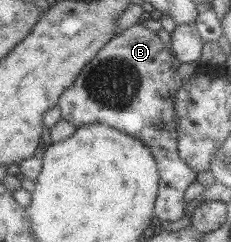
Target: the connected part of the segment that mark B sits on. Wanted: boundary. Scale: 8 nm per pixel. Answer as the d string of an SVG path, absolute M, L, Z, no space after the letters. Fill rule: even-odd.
M140 20L120 34L113 35L78 72L73 84L59 95L57 101L61 119L73 127L105 124L141 140L149 148L158 172L154 216L159 221L176 223L185 209L183 193L196 180L196 172L179 159L177 153L173 97L182 83L177 73L180 63L167 50L157 32L145 28ZM155 121L159 121L161 127L155 127Z

